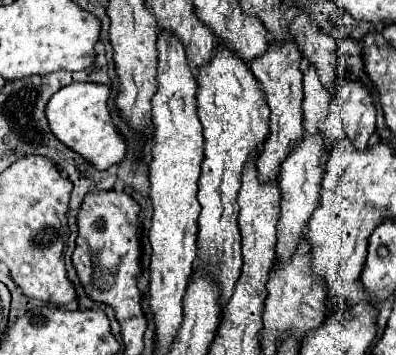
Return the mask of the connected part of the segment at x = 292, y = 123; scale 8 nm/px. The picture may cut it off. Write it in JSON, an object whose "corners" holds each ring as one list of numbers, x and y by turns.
{"corners":[[285,41,285,43,273,43,269,45,267,53,251,63,251,73,261,85,261,91,267,99,269,105,269,137,263,143,263,149,259,153,257,169,259,169,259,179,261,183,277,179,277,171,281,163,287,159,289,151,297,141,303,137,303,113,301,113,301,103,303,103,303,73,299,69,301,65,301,53,297,49,297,43]]}

